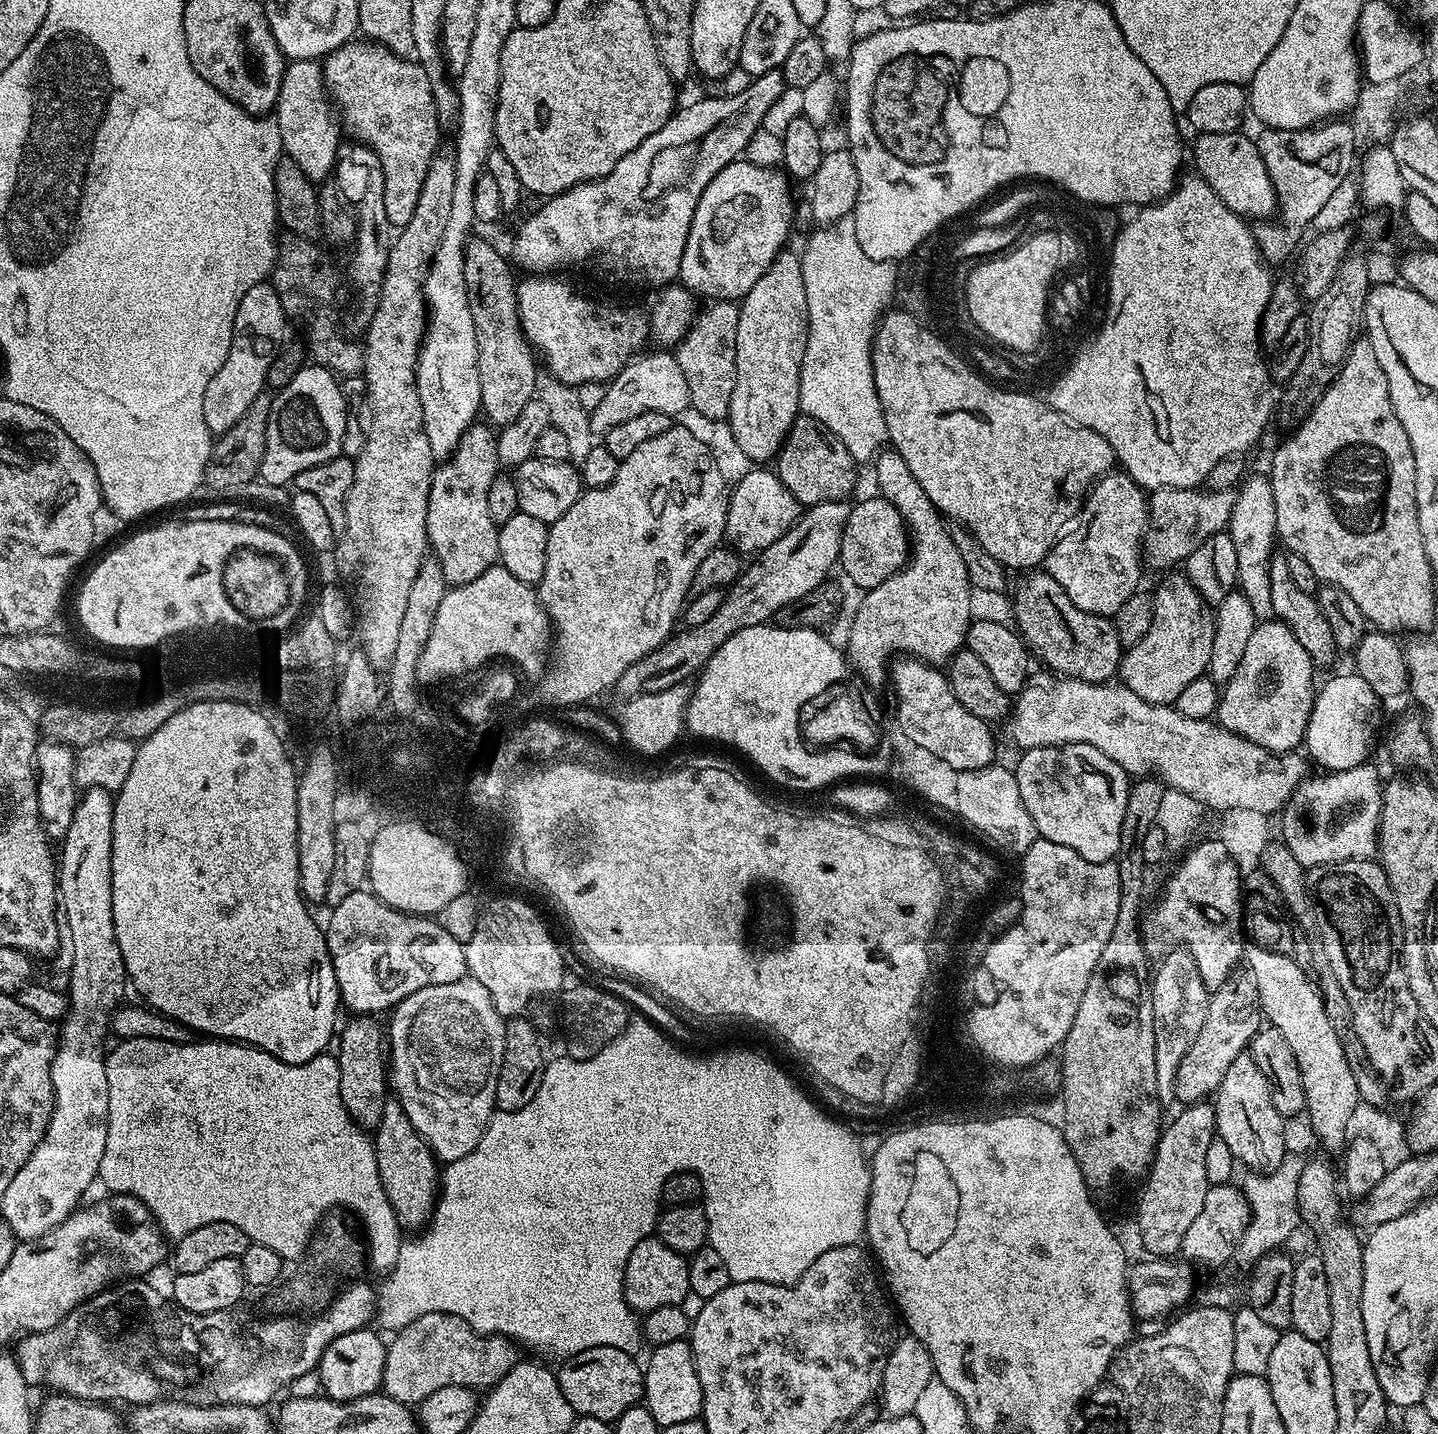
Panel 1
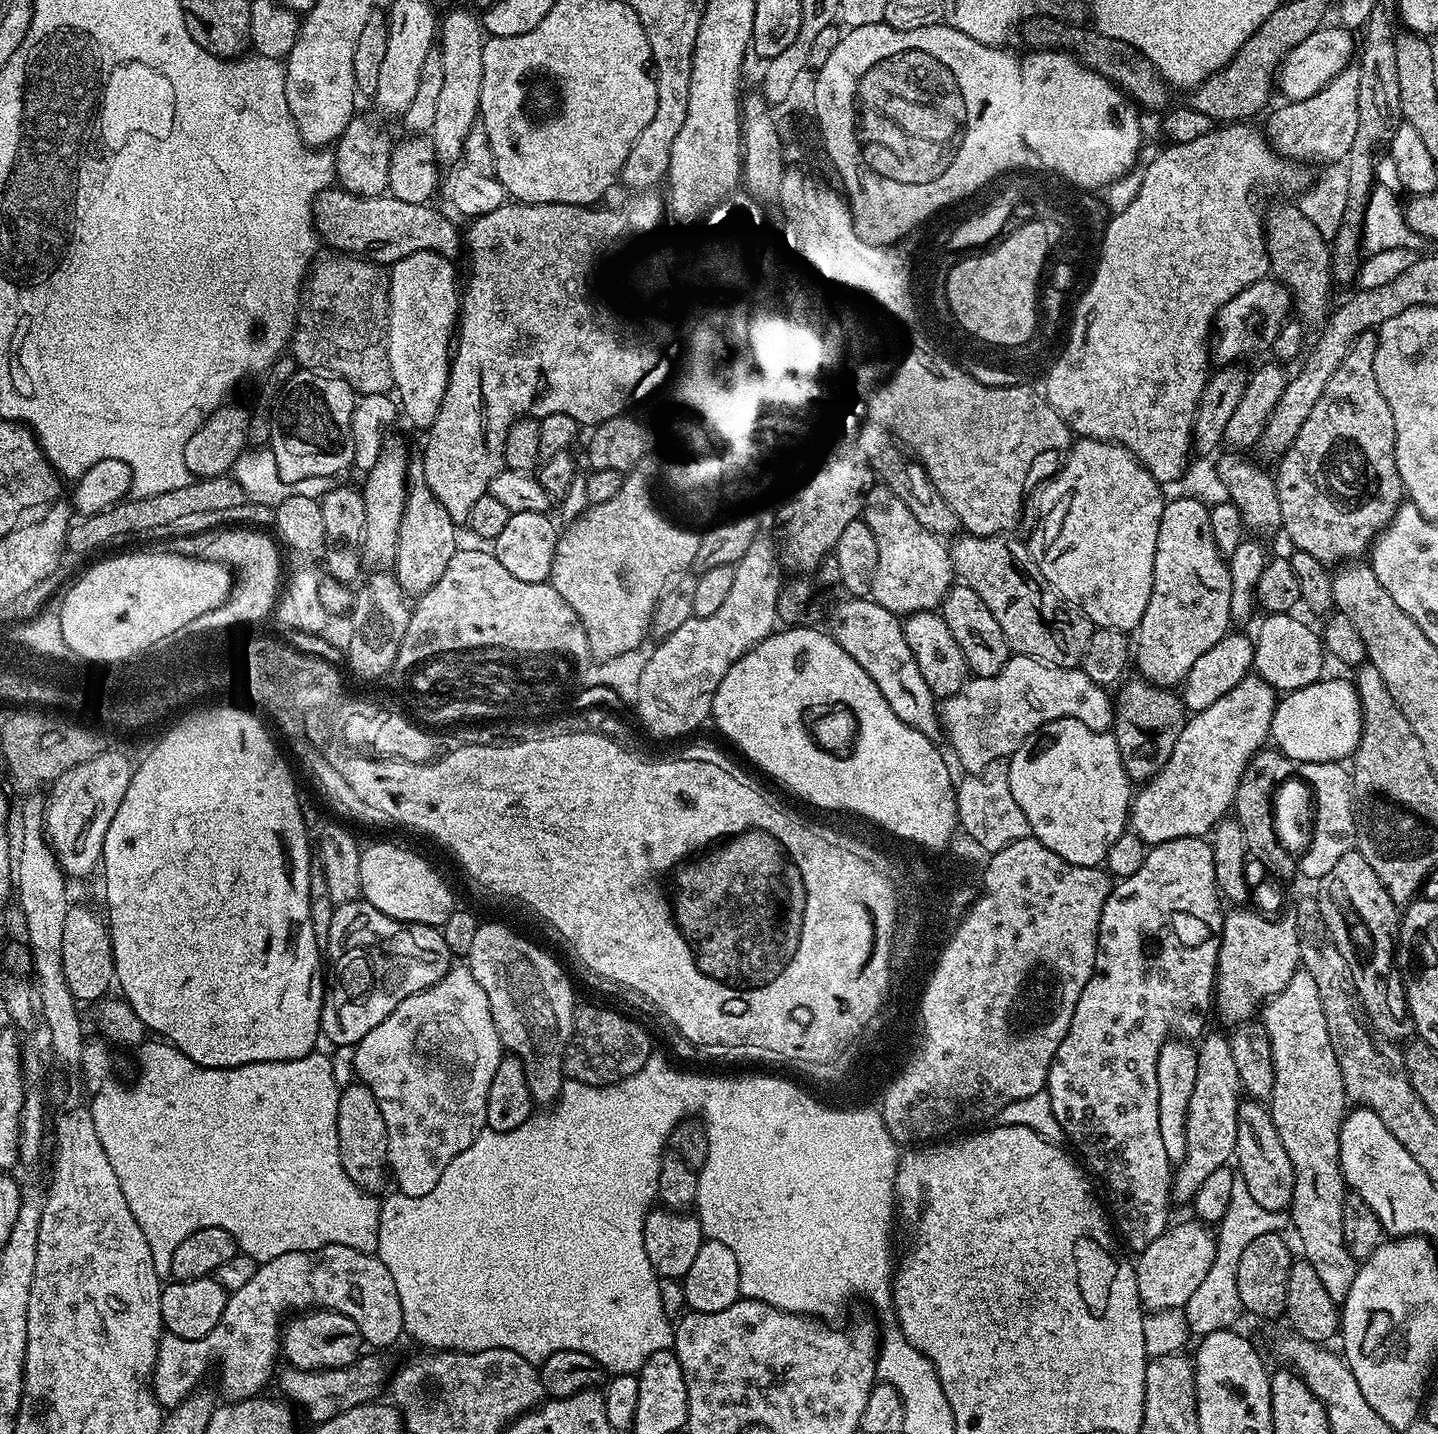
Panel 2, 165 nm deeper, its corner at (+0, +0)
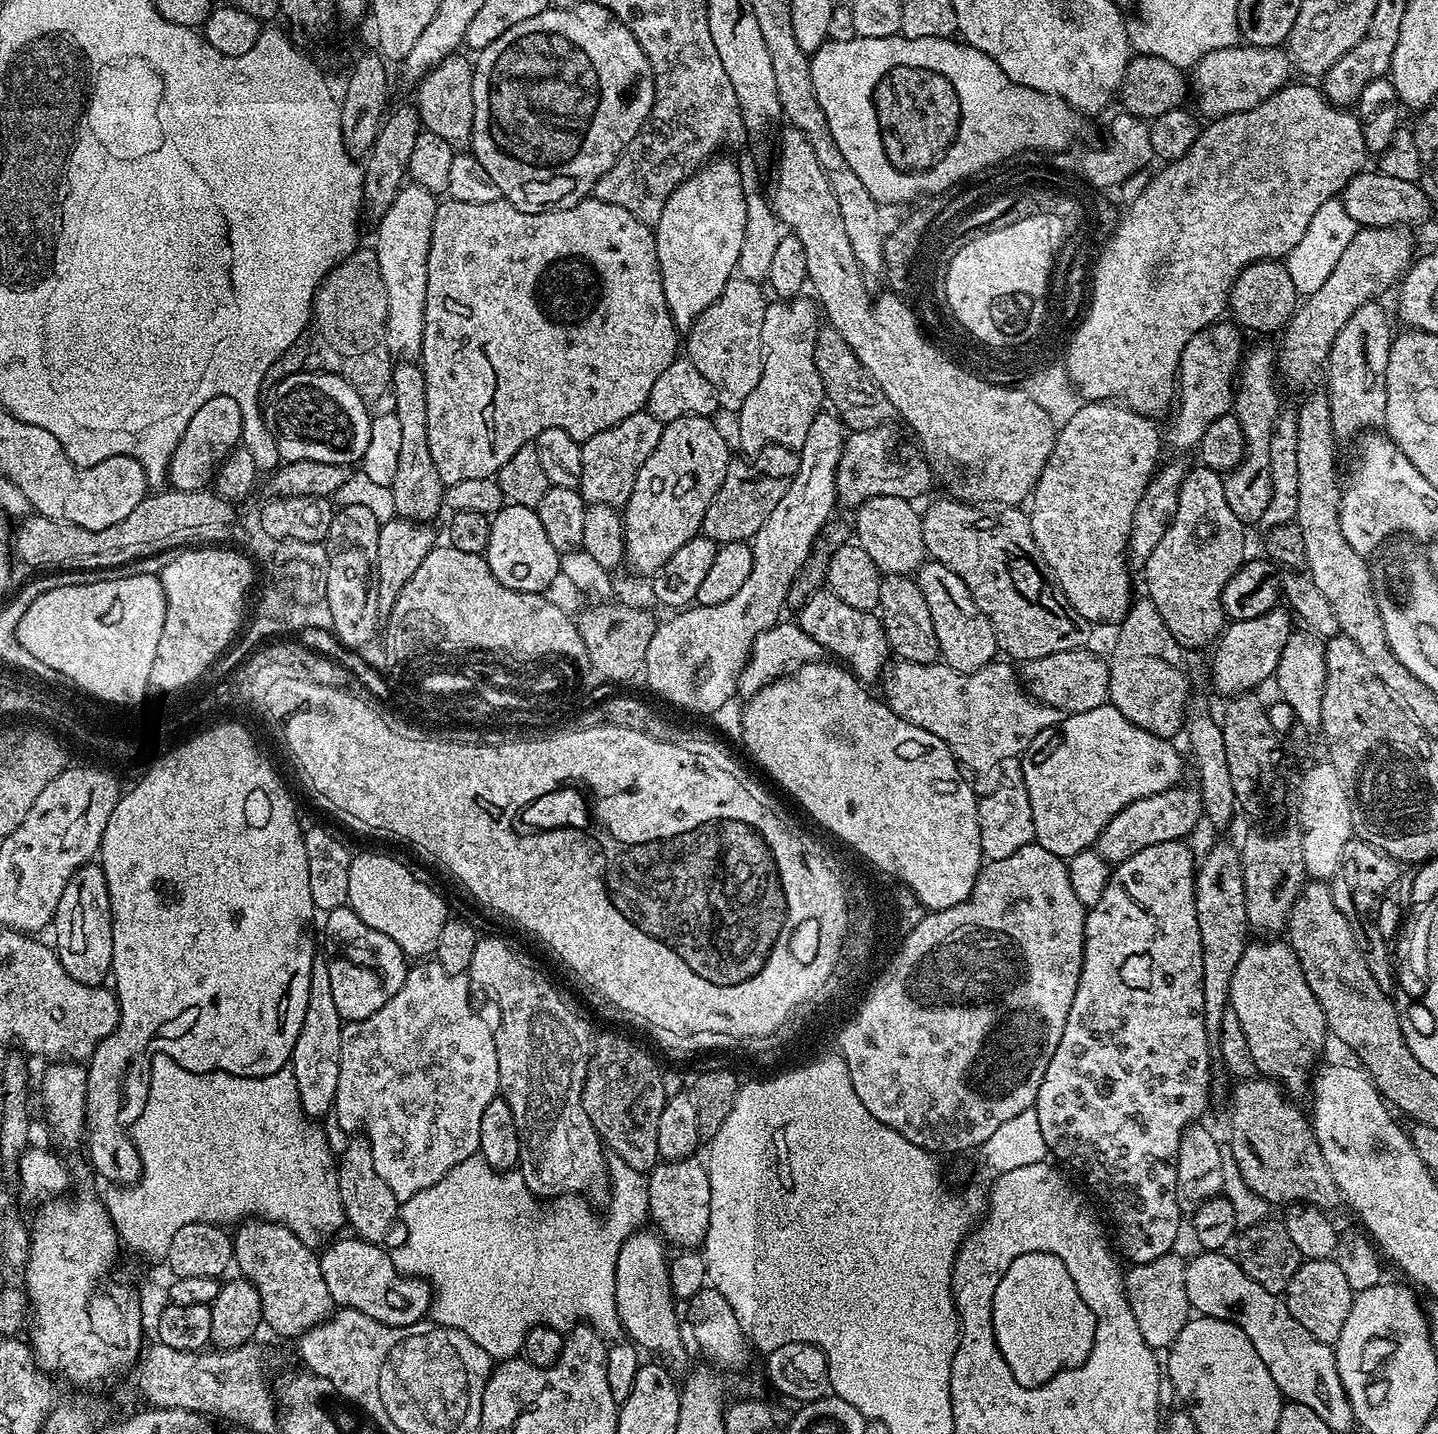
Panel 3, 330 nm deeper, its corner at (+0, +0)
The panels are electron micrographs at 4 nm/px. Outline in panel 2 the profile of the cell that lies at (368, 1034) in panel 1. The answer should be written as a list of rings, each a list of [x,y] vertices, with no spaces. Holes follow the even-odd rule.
[[[351,1083],[341,1087],[338,1102],[338,1146],[342,1166],[363,1192],[376,1194],[390,1180],[386,1122],[382,1122],[382,1110],[378,1110],[378,1098],[374,1098],[372,1091],[365,1084]]]

